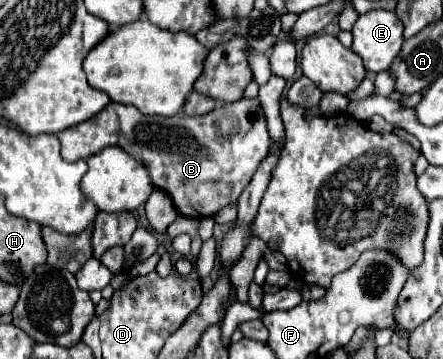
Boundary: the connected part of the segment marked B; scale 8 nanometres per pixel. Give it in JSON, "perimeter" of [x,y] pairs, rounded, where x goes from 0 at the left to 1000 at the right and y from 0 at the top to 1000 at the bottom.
{"perimeter":[[[544,276],[530,287],[512,287],[503,298],[490,292],[476,315],[454,320],[454,326],[422,326],[413,315],[391,320],[391,326],[323,320],[300,292],[246,287],[228,315],[219,315],[201,337],[156,354],[156,359],[138,365],[129,382],[138,393],[138,432],[151,448],[196,443],[210,426],[223,426],[228,415],[237,415],[246,404],[264,404],[264,409],[282,415],[305,448],[327,460],[327,471],[341,487],[345,515],[354,526],[372,532],[391,554],[391,565],[409,599],[445,604],[445,610],[476,604],[508,571],[535,565],[540,543],[549,538],[553,515],[562,515],[589,443],[607,426],[607,398],[612,398],[594,304],[589,304],[585,281],[576,281],[576,276]]]}

